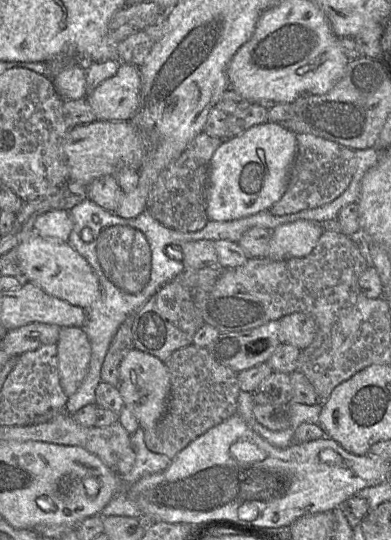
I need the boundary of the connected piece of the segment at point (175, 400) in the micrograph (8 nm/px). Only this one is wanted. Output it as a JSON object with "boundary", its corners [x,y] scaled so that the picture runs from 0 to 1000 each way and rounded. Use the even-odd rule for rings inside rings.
{"boundary":[[[491,635],[445,650],[422,676],[437,713],[427,761],[396,789],[368,796],[368,815],[384,835],[440,852],[496,813],[606,765],[614,719],[601,687]]]}

